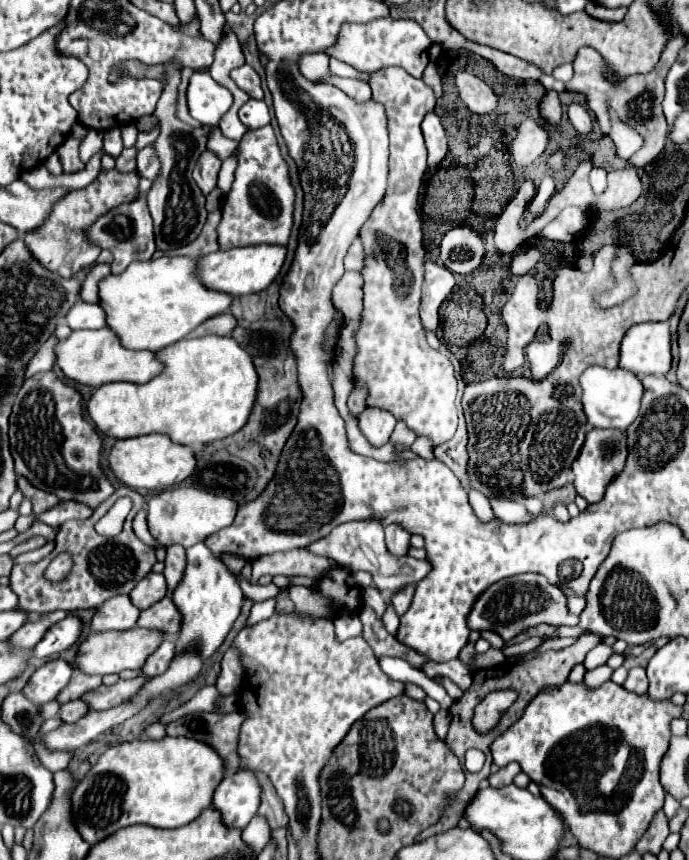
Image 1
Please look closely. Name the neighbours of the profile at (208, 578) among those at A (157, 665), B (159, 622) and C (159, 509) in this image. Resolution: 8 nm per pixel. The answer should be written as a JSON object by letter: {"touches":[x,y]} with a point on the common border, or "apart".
{"A":{"touches":[175,646]},"B":{"touches":[179,614]},"C":{"touches":[194,544]}}

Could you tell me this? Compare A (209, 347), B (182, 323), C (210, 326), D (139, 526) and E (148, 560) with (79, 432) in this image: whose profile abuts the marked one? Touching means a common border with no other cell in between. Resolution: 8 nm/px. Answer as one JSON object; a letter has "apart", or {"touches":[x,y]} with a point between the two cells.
{"A":{"touches":[96,428]},"B":"apart","C":"apart","D":"apart","E":{"touches":[105,499]}}

